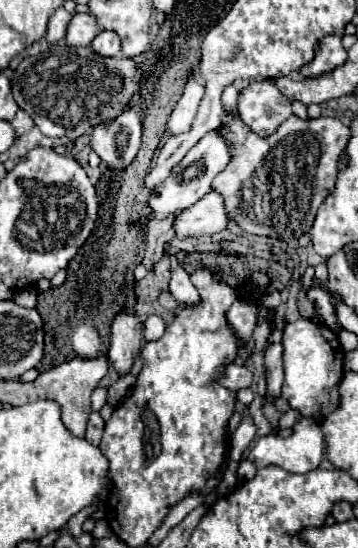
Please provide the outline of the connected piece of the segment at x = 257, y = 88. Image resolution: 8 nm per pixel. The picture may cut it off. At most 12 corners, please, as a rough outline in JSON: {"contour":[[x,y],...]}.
{"contour":[[254,80],[238,96],[240,118],[272,134],[292,116],[274,80]]}

